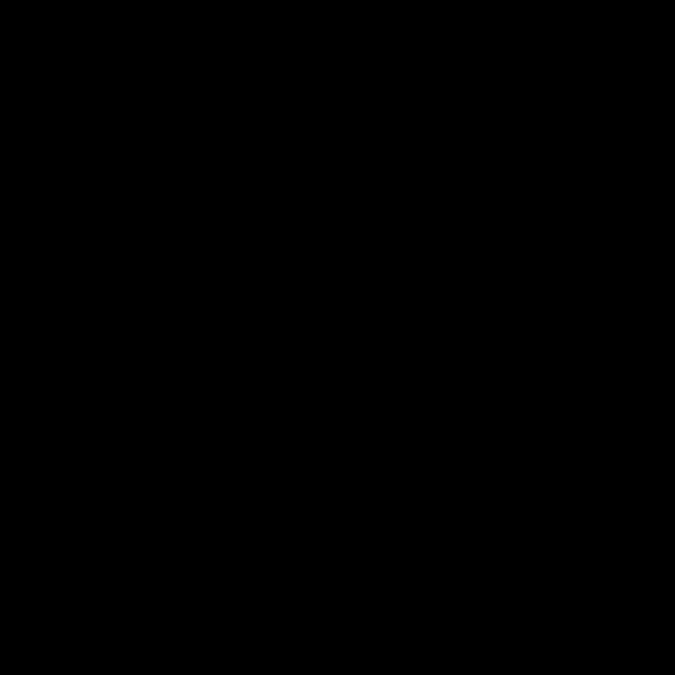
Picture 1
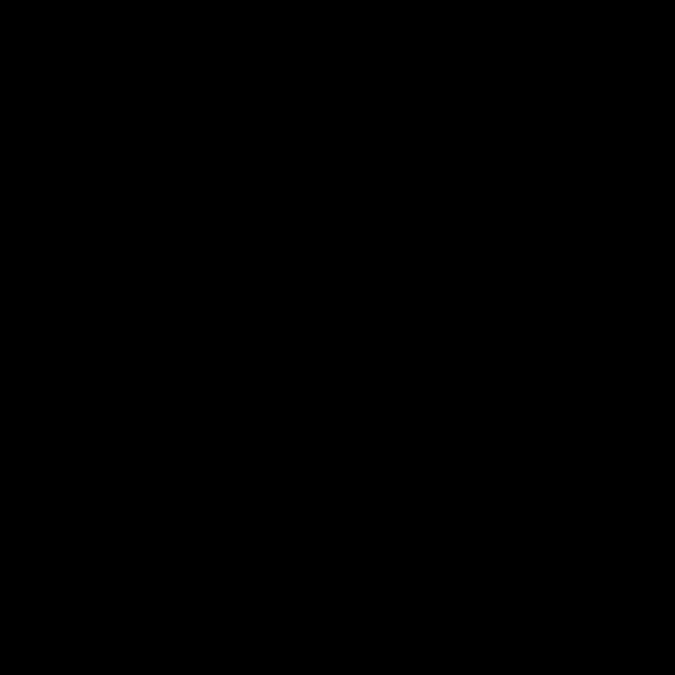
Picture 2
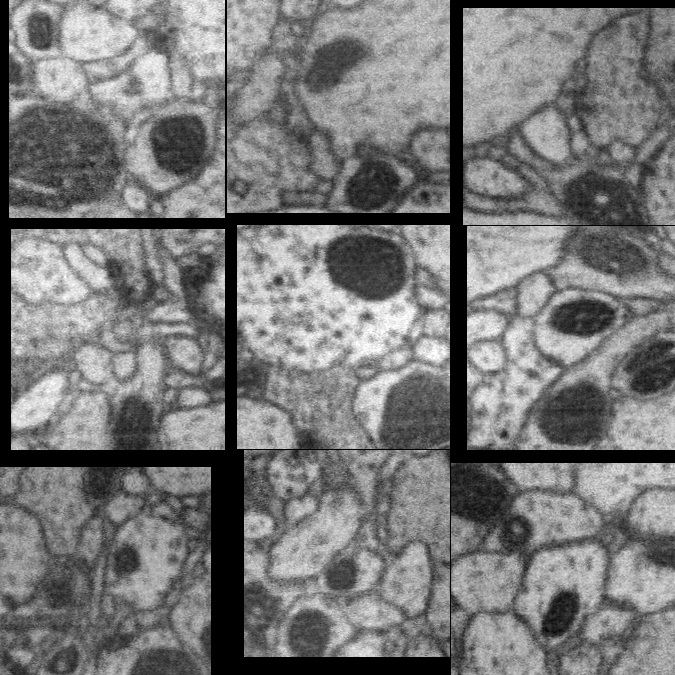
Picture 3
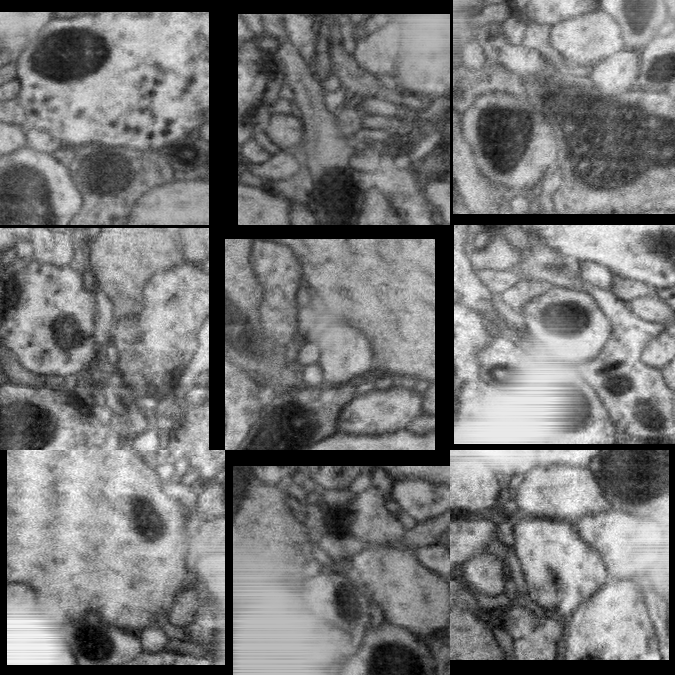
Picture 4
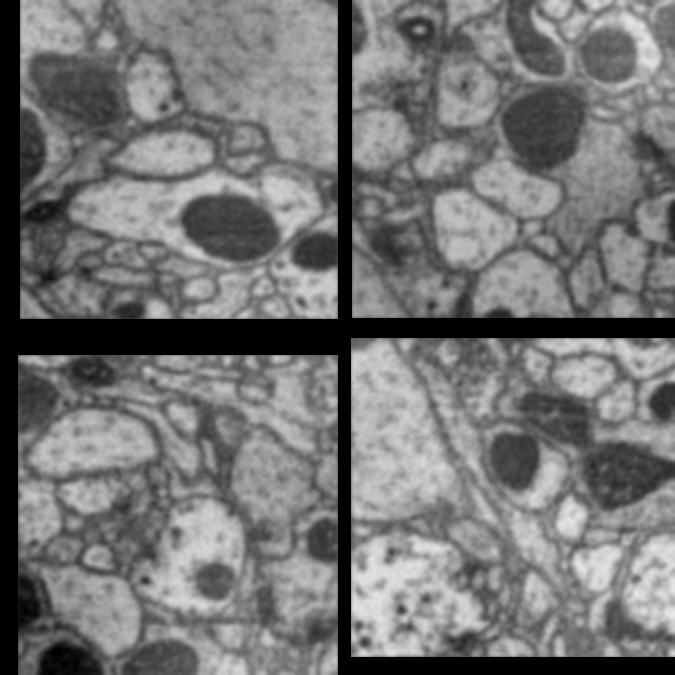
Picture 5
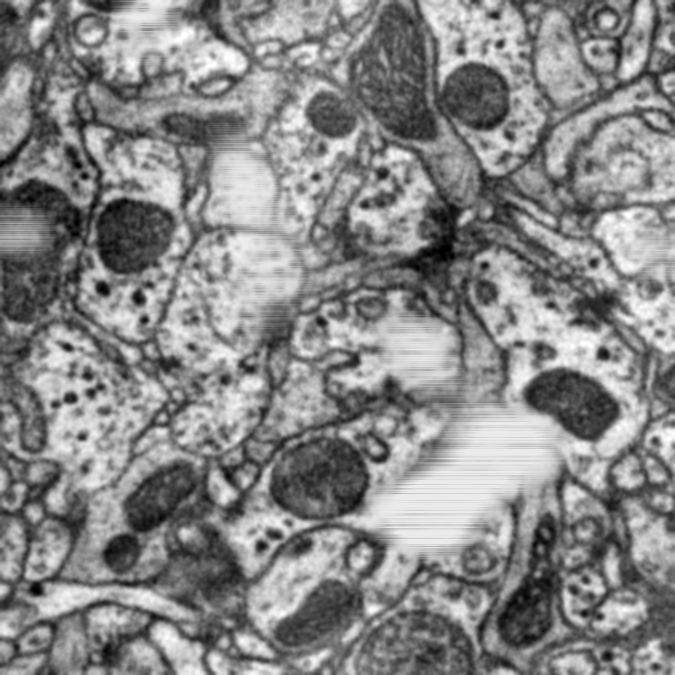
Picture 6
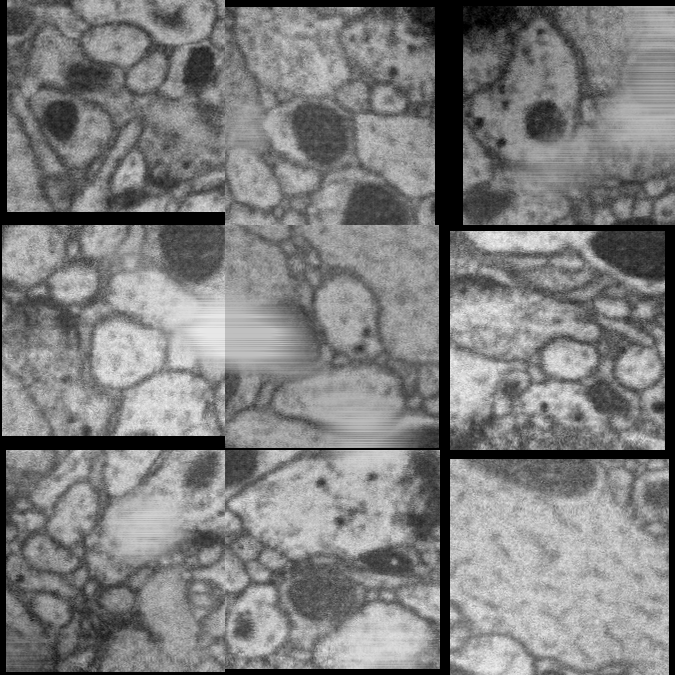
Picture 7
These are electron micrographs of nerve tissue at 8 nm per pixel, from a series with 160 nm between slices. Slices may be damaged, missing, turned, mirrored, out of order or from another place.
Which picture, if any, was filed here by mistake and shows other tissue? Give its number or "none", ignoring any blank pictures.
6

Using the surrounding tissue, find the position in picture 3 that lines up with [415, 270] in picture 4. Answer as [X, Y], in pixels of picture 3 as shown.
[480, 40]

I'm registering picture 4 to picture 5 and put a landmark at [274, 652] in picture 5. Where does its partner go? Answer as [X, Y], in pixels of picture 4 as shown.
[128, 413]

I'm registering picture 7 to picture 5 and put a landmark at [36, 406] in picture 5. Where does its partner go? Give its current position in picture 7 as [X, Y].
[346, 607]

